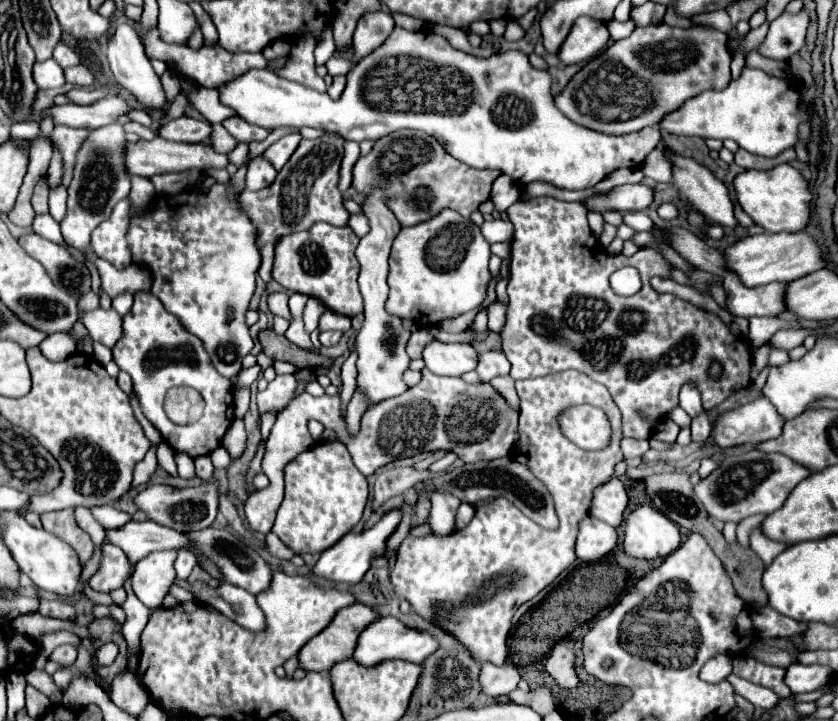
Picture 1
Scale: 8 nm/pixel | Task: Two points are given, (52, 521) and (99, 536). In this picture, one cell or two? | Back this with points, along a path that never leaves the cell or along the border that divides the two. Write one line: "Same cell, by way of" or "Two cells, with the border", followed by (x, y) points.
Two cells, with the border (73, 510), (74, 519), (76, 520), (76, 523), (83, 530), (85, 530), (87, 534), (89, 534), (91, 540), (96, 545)

